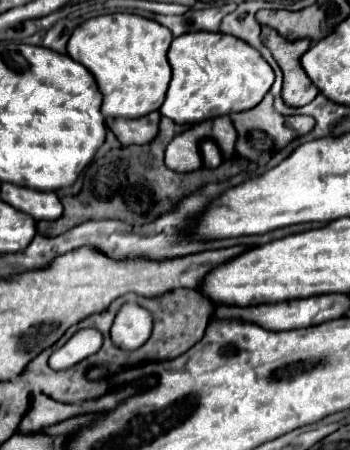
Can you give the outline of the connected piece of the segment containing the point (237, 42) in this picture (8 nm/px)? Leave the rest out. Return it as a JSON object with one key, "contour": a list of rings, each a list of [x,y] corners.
{"contour":[[[200,30],[200,32],[188,32],[188,34],[174,38],[168,50],[168,62],[172,66],[172,80],[170,80],[166,100],[160,112],[178,124],[198,124],[206,118],[250,110],[262,102],[262,98],[266,96],[266,92],[270,90],[274,82],[274,70],[270,68],[270,64],[262,58],[262,54],[256,48],[252,48],[240,38],[234,38],[222,32]]]}

